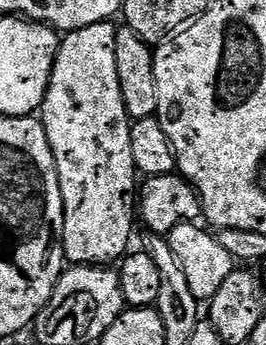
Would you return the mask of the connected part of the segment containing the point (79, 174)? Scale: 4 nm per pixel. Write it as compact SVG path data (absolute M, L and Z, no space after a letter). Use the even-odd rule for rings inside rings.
M114 21L101 24L89 24L89 28L68 30L62 35L59 51L53 64L53 72L49 80L49 88L45 92L45 100L41 107L41 121L45 128L45 136L49 140L49 148L55 157L55 167L61 188L63 201L63 256L71 266L101 266L115 264L128 253L127 245L131 242L131 229L137 226L137 171L133 160L133 148L129 148L132 119L127 115L125 100L121 96L121 80L117 80L117 52L115 51L115 32L117 26Z

